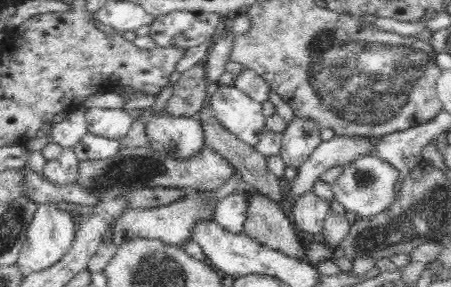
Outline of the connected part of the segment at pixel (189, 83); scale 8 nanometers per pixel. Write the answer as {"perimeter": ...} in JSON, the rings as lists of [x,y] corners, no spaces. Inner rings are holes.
{"perimeter":[[[200,62],[197,66],[185,69],[173,85],[172,97],[162,112],[173,116],[196,118],[207,98],[207,66]]]}

